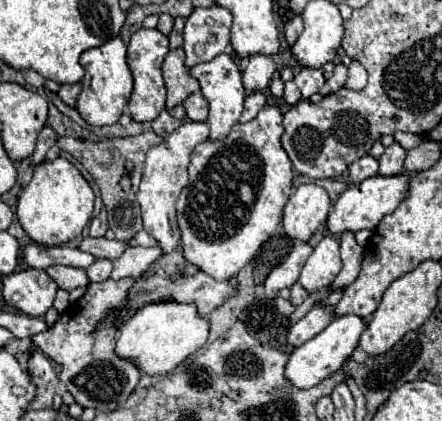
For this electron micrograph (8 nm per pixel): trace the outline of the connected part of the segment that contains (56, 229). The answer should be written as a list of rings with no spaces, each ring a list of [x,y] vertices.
[[[63,156],[55,160],[43,160],[33,168],[31,182],[21,190],[17,204],[17,220],[27,236],[45,246],[59,246],[81,236],[83,228],[91,220],[95,194],[81,172]]]

